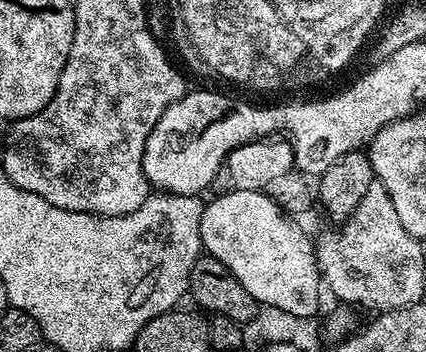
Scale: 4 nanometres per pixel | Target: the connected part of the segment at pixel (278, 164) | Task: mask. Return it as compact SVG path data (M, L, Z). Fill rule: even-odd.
M266 137L256 139L227 153L226 159L218 168L213 183L209 186L214 194L231 194L233 191L259 191L268 196L276 196L283 211L290 216L299 217L315 205L316 192L299 177L296 181L285 181L295 169L295 150L290 140Z

